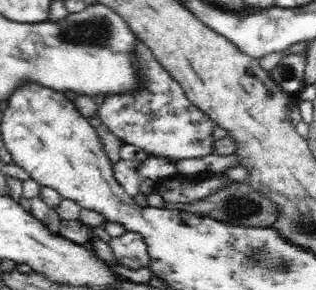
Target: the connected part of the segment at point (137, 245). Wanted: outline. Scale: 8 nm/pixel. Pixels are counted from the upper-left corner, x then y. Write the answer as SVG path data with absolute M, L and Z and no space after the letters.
M125 232L120 236L111 237L108 244L111 248L110 255L117 265L136 270L149 268L148 247L141 234Z

